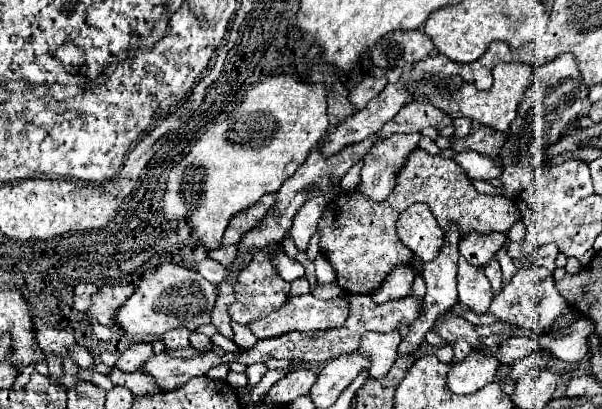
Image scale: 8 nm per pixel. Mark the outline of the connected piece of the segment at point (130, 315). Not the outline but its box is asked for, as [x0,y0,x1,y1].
[117,264,217,336]

